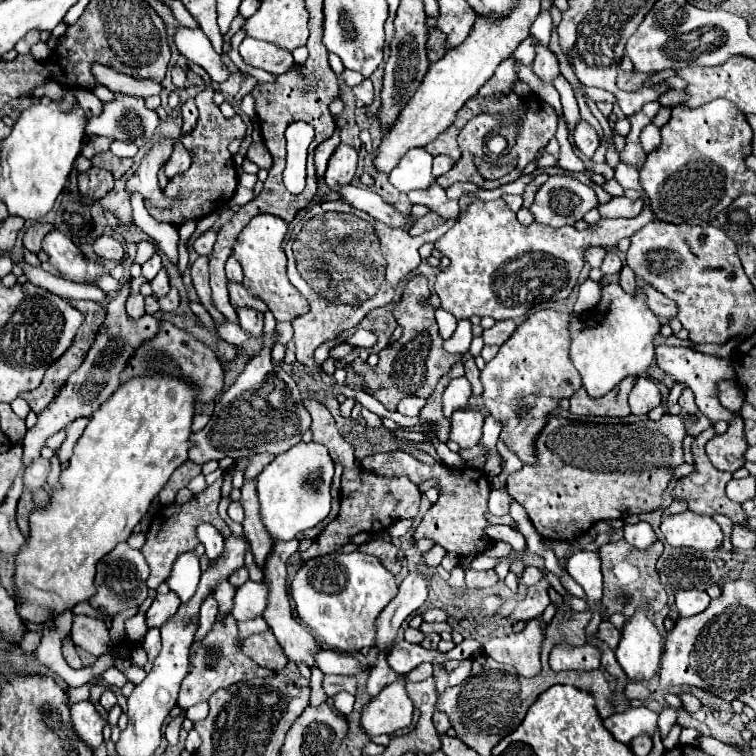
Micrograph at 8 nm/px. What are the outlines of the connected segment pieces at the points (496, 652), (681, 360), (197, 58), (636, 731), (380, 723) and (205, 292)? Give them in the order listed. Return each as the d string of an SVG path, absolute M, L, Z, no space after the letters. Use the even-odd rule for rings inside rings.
M538 620L526 624L526 628L518 634L504 638L490 638L484 644L484 652L498 660L514 664L520 676L532 678L540 670L540 646L542 646L542 628Z
M662 344L662 346L656 348L656 364L664 372L676 376L678 382L684 382L684 384L690 386L690 390L696 396L698 408L712 422L718 422L718 420L726 420L728 422L732 418L732 412L726 410L720 404L720 400L718 400L718 382L722 382L722 380L736 382L736 372L734 372L734 366L732 366L730 360L718 358L718 356L710 356L710 354L702 354L702 352L696 352L696 350L686 348L686 346L668 346L668 344Z
M184 26L178 28L176 46L178 46L182 56L186 56L194 64L202 66L214 82L220 84L220 82L230 78L230 70L220 60L220 54L214 52L212 44L208 42L206 34L200 28L198 30L190 30L190 28L184 28Z
M646 706L628 708L622 714L612 714L610 718L606 718L604 726L622 744L630 744L640 734L648 734L650 738L654 736L654 732L658 728L658 714Z
M402 682L386 686L374 700L370 700L362 710L362 728L366 734L388 734L410 726L414 704Z
M198 256L198 260L192 264L192 282L194 282L198 298L204 304L206 311L215 321L225 322L225 317L216 309L212 302L211 288L210 284L208 284L208 258L206 256Z

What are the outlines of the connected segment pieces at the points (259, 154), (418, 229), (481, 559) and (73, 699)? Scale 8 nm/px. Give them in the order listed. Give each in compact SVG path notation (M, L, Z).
M254 142L254 144L248 148L246 158L248 158L250 162L258 164L260 168L270 168L270 164L272 164L270 152L268 152L268 148L266 148L262 142Z
M427 214L417 219L416 224L409 231L411 236L418 236L426 231L430 231L435 227L433 221L430 219L430 214Z
M480 554L476 556L470 564L462 564L462 568L474 568L474 570L492 570L496 568L504 558L490 558L486 554Z
M88 684L82 686L82 688L68 688L66 690L66 704L74 706L80 700L88 700L88 696L90 696L90 686Z

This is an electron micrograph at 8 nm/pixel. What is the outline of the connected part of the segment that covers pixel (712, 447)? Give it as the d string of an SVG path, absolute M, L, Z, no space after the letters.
M736 412L734 418L730 420L728 432L712 438L706 444L706 454L718 470L736 472L738 468L744 466L746 448L748 448L748 444L746 444L746 438L744 438L744 420Z

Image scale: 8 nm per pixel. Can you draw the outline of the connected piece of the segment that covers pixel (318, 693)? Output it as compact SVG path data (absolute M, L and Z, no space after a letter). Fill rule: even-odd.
M310 668L310 705L319 706L326 702L328 696L322 688L323 673L318 668Z

